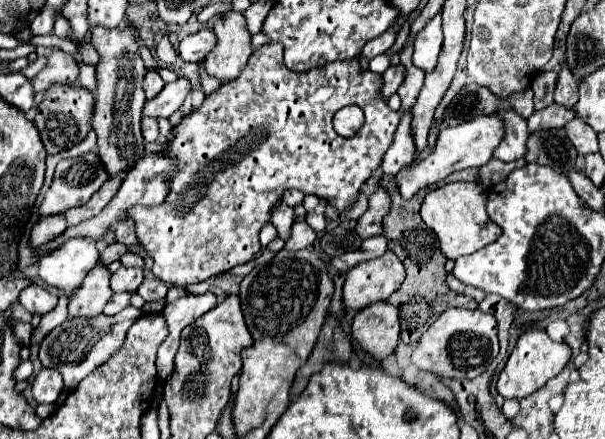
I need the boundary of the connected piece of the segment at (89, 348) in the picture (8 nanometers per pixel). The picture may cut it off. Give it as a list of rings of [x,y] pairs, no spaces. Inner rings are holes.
[[[126,306],[116,316],[96,316],[96,318],[82,318],[82,320],[66,320],[58,328],[54,328],[42,342],[40,342],[40,362],[44,368],[54,368],[64,376],[64,390],[70,392],[74,386],[88,376],[98,364],[102,364],[114,350],[120,348],[128,328],[142,316],[142,310]]]

